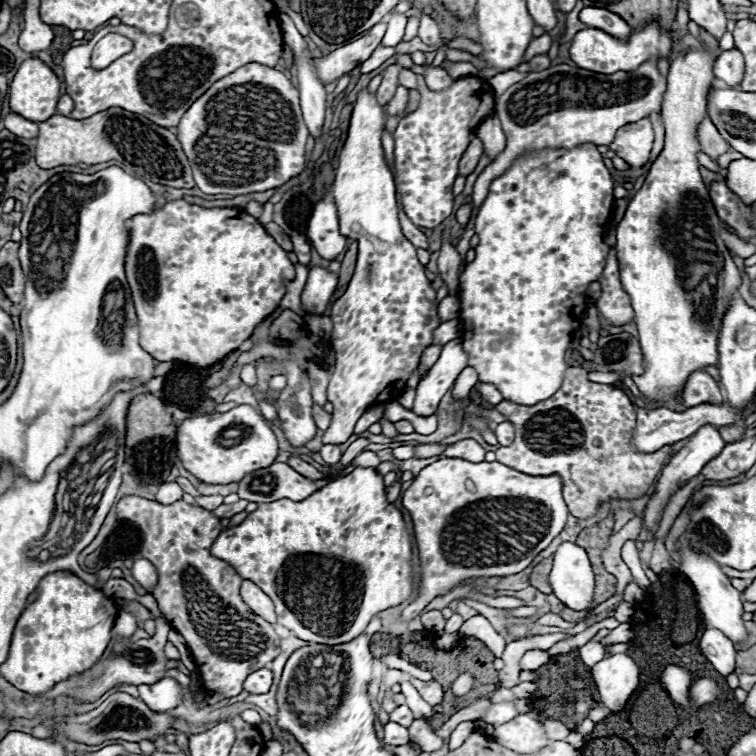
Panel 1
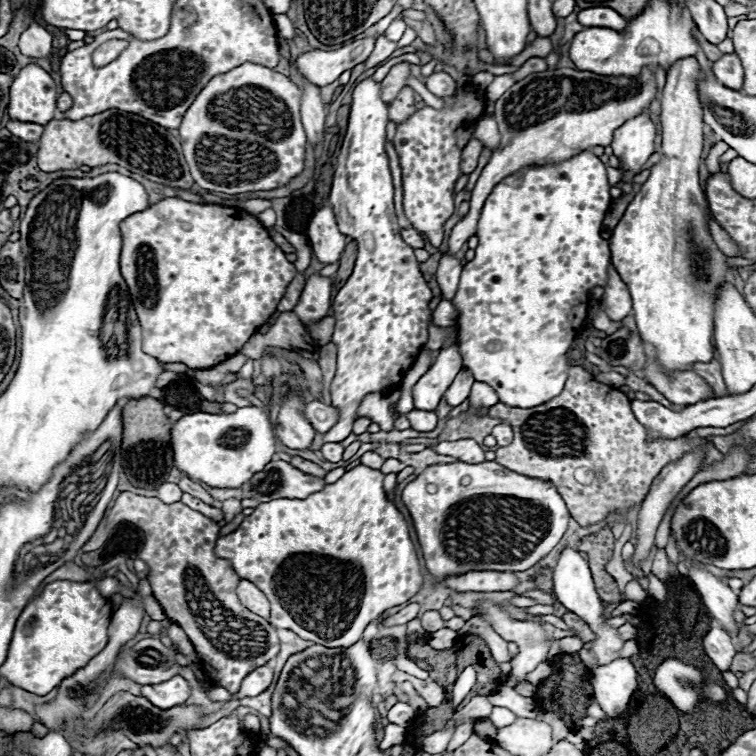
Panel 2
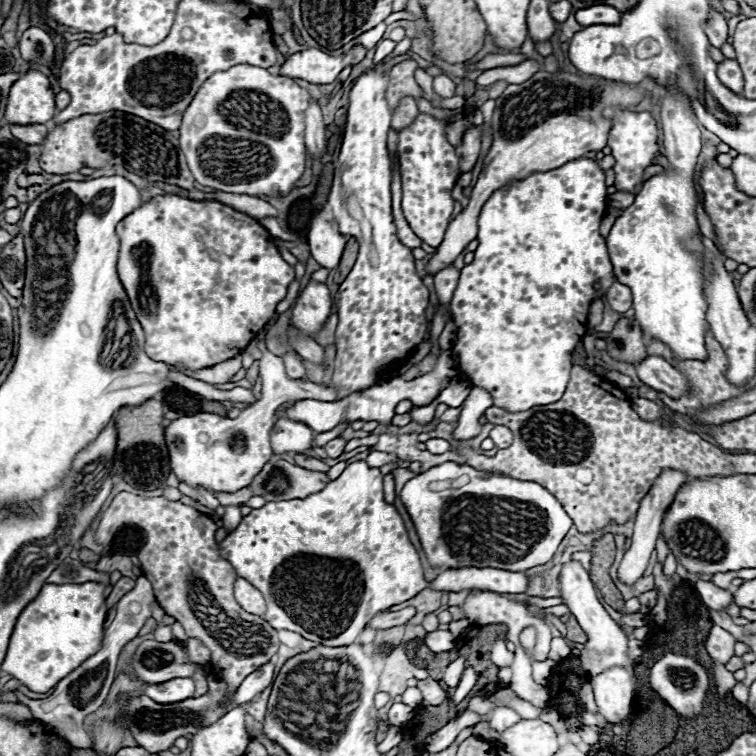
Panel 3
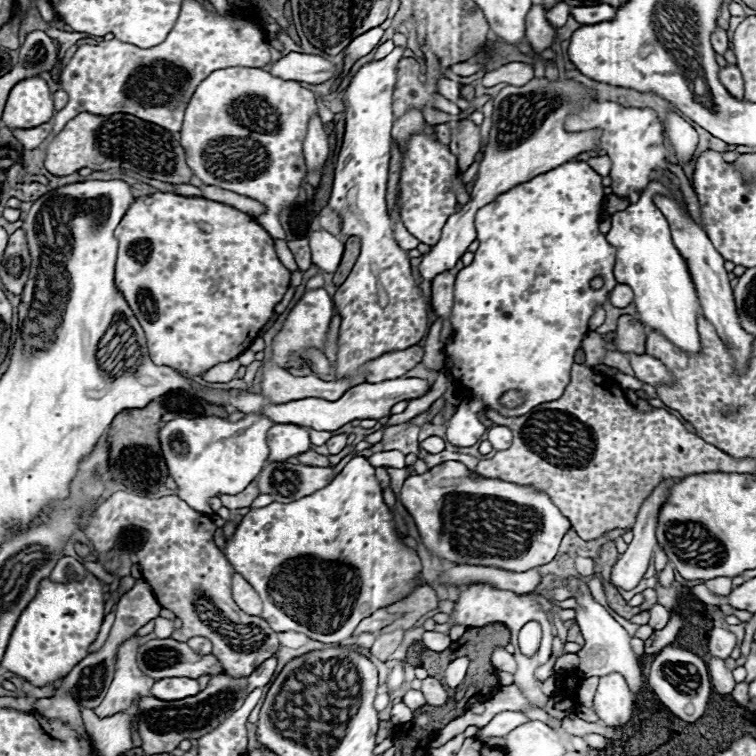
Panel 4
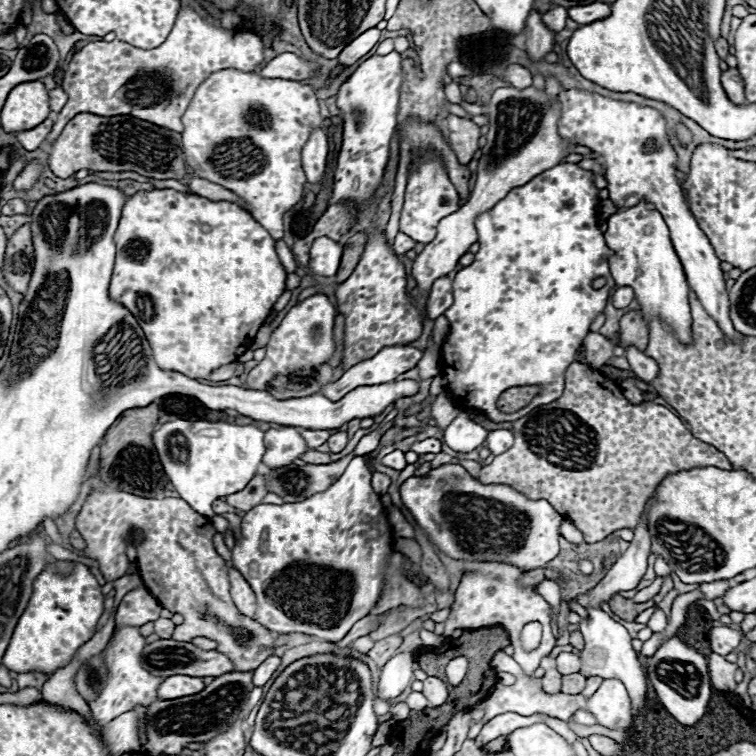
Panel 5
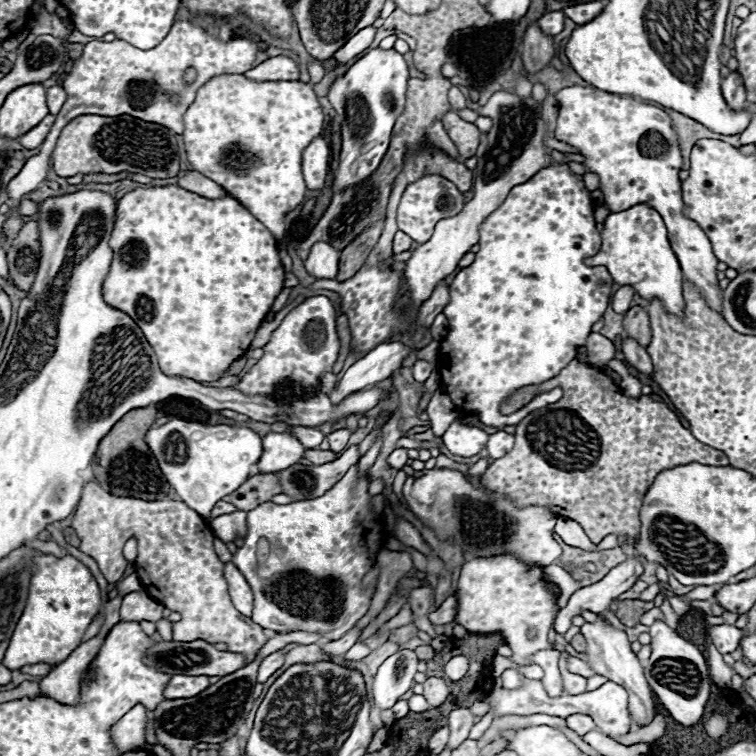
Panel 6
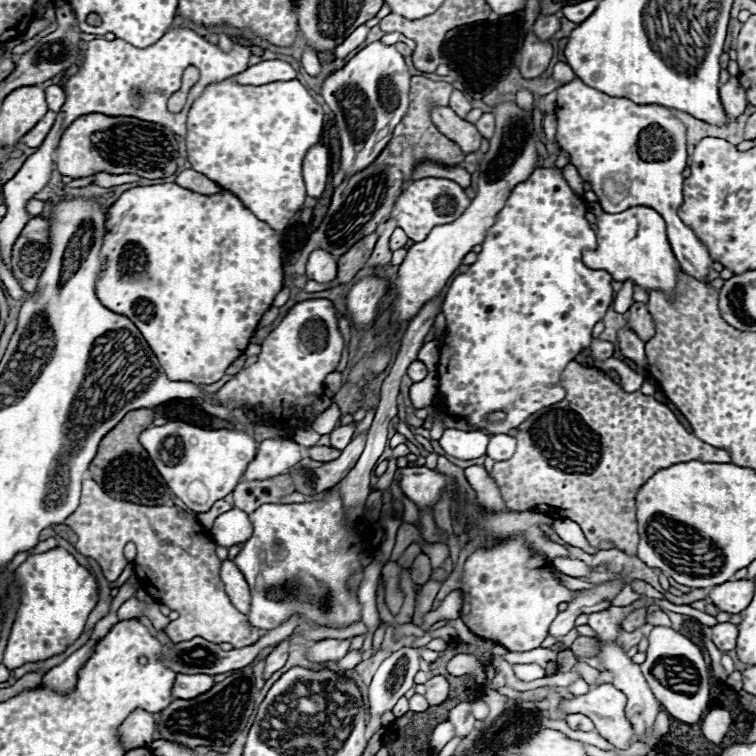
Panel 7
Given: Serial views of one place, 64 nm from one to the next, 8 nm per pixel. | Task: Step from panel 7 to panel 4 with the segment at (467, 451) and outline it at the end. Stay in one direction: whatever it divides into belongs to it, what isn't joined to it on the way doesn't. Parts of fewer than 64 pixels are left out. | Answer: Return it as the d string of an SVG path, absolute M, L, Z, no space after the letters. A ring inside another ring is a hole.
M464 398L458 406L458 412L448 420L446 438L454 446L472 446L486 432L486 426L480 424L478 414L486 410L482 398Z

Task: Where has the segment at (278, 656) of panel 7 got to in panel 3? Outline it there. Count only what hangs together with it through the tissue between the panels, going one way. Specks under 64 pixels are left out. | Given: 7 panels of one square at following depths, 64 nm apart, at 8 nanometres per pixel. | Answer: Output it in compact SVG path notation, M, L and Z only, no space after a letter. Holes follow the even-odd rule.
M268 662L268 664L264 664L262 668L258 668L256 672L252 672L250 676L246 676L244 682L240 684L240 688L236 690L236 694L230 696L230 700L238 702L238 704L250 702L250 700L256 698L266 686L270 686L272 680L274 680L274 666Z

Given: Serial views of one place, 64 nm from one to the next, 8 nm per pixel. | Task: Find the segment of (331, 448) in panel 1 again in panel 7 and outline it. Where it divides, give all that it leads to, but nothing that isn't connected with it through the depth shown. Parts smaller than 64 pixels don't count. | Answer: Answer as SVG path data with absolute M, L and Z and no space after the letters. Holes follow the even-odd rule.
M348 424L348 426L340 426L336 428L332 434L330 434L330 442L332 442L332 448L338 448L342 450L350 440L352 440L352 434L356 430L356 424Z

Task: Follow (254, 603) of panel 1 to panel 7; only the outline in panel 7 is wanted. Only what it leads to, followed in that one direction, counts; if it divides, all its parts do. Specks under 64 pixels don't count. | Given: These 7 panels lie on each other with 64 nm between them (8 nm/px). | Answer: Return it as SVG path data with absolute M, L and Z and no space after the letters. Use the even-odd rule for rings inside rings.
M224 560L222 562L222 570L220 570L226 594L230 596L232 604L242 612L248 614L250 612L250 588L242 576L242 572L236 568L236 564L232 560Z

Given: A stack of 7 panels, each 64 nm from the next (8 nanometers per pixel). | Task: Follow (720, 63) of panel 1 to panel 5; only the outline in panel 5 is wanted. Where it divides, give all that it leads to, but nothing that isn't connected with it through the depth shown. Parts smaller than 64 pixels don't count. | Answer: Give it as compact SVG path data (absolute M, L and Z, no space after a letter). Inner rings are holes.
M728 68L726 72L722 72L722 86L734 104L744 104L744 82L736 68Z

